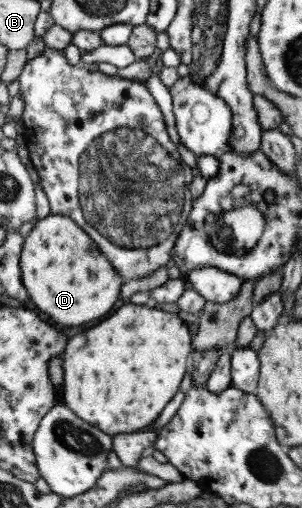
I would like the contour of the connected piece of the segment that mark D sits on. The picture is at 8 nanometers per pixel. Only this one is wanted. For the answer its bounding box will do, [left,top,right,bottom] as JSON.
[21,213,125,327]

